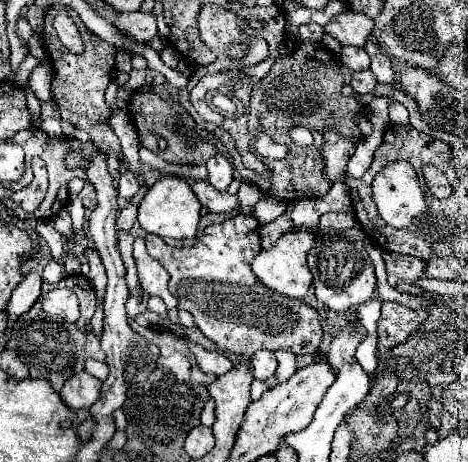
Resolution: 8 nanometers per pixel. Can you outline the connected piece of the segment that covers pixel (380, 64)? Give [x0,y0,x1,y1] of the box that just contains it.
[366,41,398,84]

